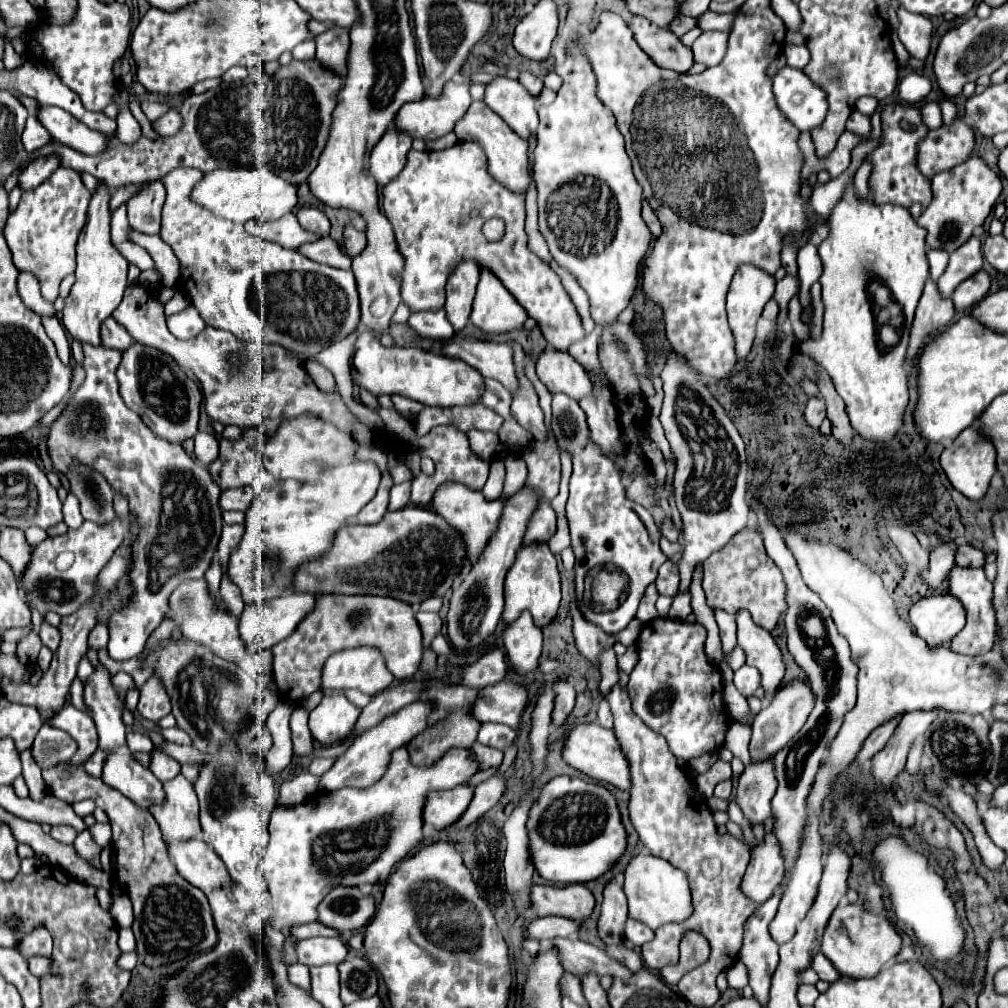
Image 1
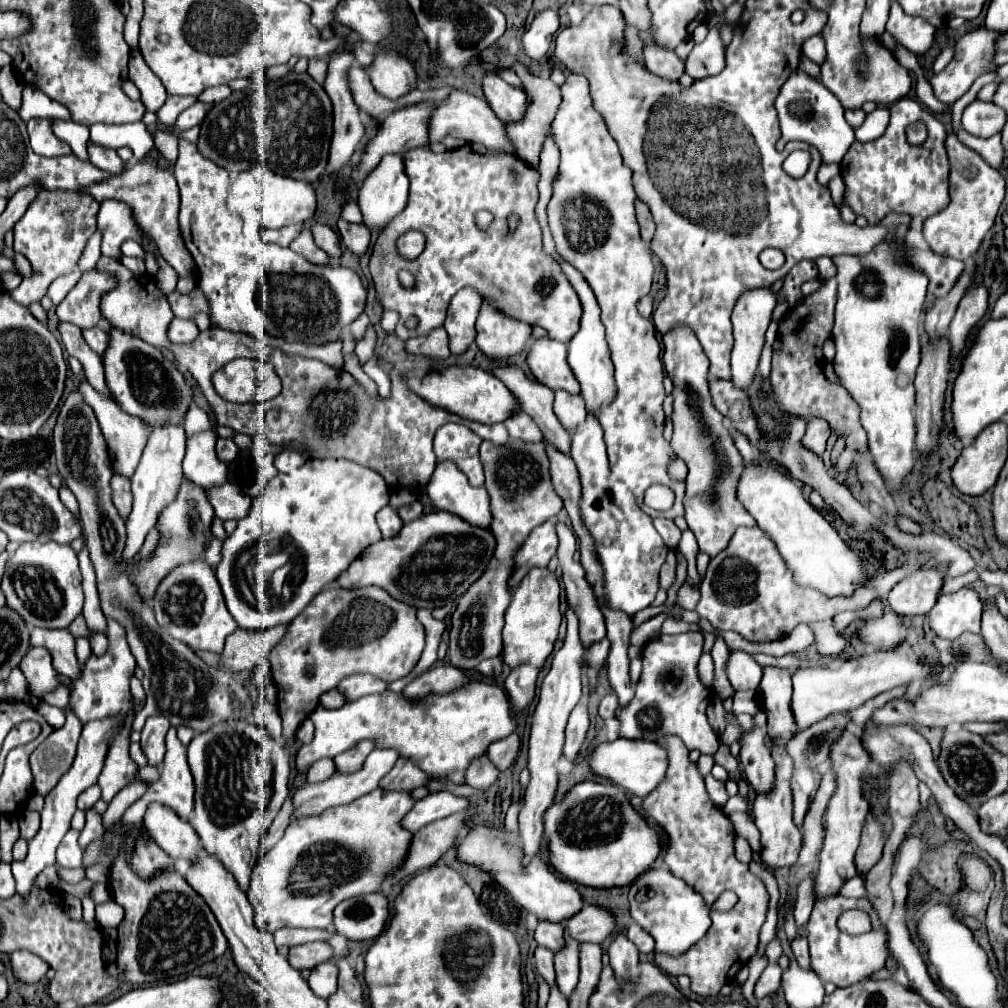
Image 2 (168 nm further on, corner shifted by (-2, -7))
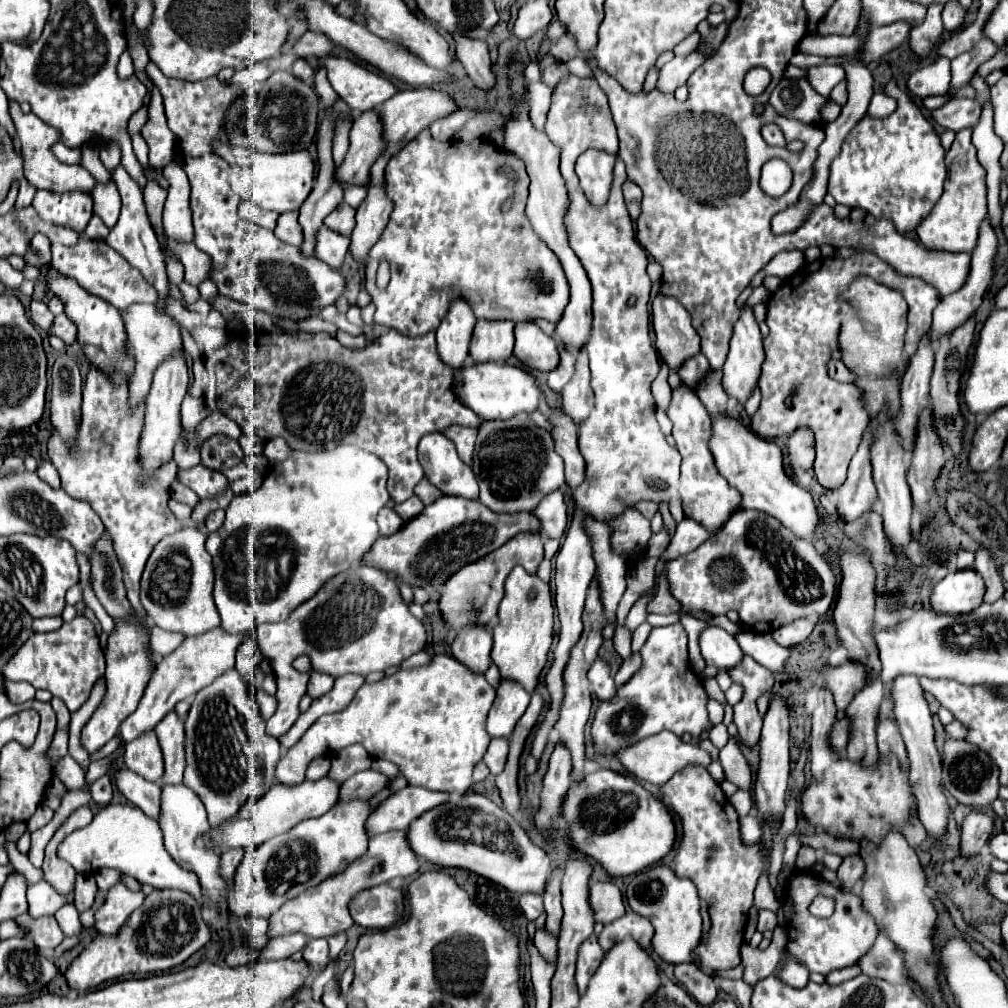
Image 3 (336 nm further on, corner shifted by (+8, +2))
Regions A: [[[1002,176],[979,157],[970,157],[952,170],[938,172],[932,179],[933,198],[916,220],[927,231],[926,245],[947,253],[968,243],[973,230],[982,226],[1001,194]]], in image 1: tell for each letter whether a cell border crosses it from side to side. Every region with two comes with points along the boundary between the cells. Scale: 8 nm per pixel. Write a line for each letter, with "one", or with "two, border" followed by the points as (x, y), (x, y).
A: one

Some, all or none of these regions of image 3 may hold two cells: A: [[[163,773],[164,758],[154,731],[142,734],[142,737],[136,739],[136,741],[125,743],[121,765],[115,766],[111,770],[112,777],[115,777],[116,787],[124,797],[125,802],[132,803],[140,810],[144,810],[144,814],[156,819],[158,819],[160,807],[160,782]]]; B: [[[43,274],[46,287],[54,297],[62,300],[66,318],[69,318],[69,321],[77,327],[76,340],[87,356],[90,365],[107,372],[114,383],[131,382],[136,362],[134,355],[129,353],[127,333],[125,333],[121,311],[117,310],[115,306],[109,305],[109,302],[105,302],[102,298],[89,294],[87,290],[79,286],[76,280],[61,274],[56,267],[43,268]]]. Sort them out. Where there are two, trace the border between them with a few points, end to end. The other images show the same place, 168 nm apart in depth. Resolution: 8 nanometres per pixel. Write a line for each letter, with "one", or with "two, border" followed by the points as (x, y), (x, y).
A: two, border (120, 765), (131, 768), (149, 781), (159, 783)
B: one

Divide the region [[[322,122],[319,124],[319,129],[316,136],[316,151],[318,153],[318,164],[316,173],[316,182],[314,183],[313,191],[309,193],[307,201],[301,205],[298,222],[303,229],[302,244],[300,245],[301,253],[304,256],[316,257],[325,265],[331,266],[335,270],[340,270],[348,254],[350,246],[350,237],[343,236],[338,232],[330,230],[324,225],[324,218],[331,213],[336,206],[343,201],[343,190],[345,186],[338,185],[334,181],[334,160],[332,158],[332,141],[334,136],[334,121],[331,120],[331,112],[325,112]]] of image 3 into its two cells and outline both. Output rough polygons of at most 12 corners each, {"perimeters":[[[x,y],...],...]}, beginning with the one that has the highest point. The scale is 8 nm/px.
{"perimeters":[[[325,112],[316,136],[316,182],[301,205],[301,253],[315,257],[324,218],[343,201],[334,181],[334,121]],[[323,225],[315,257],[340,270],[350,237]]]}

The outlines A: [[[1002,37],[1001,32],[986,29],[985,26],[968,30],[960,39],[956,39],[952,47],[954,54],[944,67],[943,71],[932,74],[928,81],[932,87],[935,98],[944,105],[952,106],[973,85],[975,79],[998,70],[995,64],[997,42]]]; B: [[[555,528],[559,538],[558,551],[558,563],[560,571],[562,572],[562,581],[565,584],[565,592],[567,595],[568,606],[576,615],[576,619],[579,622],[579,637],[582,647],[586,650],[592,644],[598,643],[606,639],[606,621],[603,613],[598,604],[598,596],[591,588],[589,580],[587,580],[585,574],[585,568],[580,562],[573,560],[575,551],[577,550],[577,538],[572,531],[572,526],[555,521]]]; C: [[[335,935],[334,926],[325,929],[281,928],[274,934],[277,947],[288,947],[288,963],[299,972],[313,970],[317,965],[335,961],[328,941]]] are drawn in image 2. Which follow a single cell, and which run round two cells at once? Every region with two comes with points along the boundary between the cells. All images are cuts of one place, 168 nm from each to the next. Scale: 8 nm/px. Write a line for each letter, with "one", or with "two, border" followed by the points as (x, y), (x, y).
A: one
B: one
C: two, border (327, 942), (318, 940), (289, 947)

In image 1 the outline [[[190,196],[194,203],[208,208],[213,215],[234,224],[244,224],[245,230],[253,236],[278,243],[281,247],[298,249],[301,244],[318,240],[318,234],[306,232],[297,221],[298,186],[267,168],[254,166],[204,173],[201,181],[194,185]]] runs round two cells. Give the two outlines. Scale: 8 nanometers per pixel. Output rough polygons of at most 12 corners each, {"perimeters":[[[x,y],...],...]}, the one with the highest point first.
{"perimeters":[[[257,166],[204,173],[190,196],[234,224],[294,213],[298,186]],[[295,212],[272,222],[249,220],[245,230],[253,236],[298,249],[318,240],[306,232]]]}

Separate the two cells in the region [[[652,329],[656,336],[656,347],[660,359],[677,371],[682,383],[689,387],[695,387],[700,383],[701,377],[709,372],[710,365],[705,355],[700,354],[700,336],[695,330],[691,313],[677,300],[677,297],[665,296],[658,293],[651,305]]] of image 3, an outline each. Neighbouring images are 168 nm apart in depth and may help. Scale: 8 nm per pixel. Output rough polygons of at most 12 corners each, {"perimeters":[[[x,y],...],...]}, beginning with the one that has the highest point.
{"perimeters":[[[658,293],[651,305],[660,359],[677,371],[700,353],[691,313]],[[703,354],[693,355],[678,367],[682,383],[695,387],[709,372]]]}

